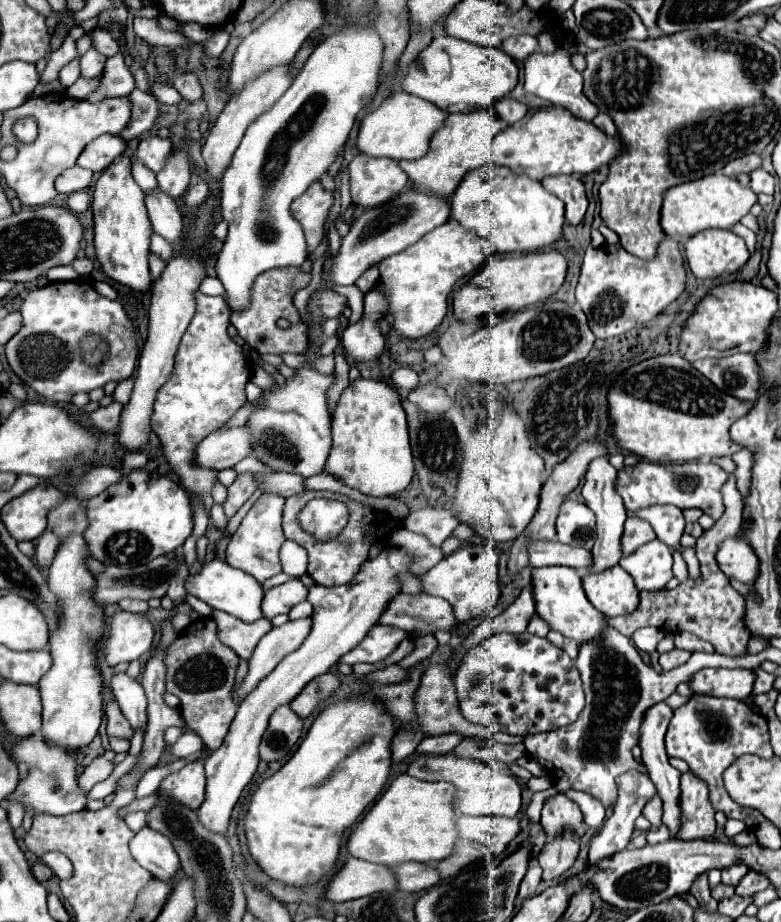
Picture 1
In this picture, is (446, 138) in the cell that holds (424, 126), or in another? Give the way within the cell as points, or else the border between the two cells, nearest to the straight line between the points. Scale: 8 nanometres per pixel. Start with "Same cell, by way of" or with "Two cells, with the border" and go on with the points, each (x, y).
Two cells, with the border (398, 161), (417, 160), (423, 158), (429, 152), (432, 136), (434, 136), (436, 132), (439, 132), (444, 127), (446, 118), (449, 116), (449, 114)

